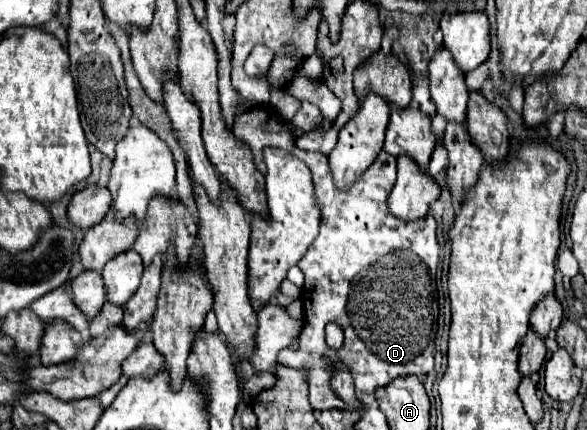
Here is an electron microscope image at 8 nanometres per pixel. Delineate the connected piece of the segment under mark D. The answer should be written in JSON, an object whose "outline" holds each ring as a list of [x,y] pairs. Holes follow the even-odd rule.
{"outline":[[[258,104],[252,110],[242,112],[236,118],[234,134],[238,142],[242,142],[248,150],[252,150],[256,168],[264,168],[262,162],[262,148],[264,146],[278,146],[286,152],[294,154],[312,172],[316,198],[322,204],[322,222],[320,222],[320,234],[310,244],[304,258],[298,262],[300,270],[306,276],[306,284],[302,288],[302,304],[304,304],[304,328],[300,334],[300,348],[298,352],[292,352],[290,348],[282,350],[278,356],[280,364],[304,370],[308,376],[310,386],[310,404],[314,410],[332,410],[332,408],[346,409],[346,405],[328,386],[330,374],[326,370],[326,362],[342,362],[352,370],[356,396],[366,406],[378,406],[376,402],[376,388],[390,384],[394,378],[406,378],[406,376],[418,376],[424,378],[430,370],[434,370],[434,302],[436,302],[436,268],[440,262],[440,244],[436,236],[436,220],[428,214],[424,220],[418,222],[400,222],[390,216],[386,208],[386,198],[396,182],[396,158],[380,152],[374,164],[364,172],[364,176],[358,178],[358,182],[348,192],[338,192],[334,188],[334,180],[328,168],[328,156],[322,152],[304,152],[296,148],[296,138],[288,130],[288,126],[282,122],[282,118],[276,116],[276,110],[270,104]],[[328,322],[336,322],[344,330],[344,344],[338,350],[332,350],[324,340],[324,326]]]}

